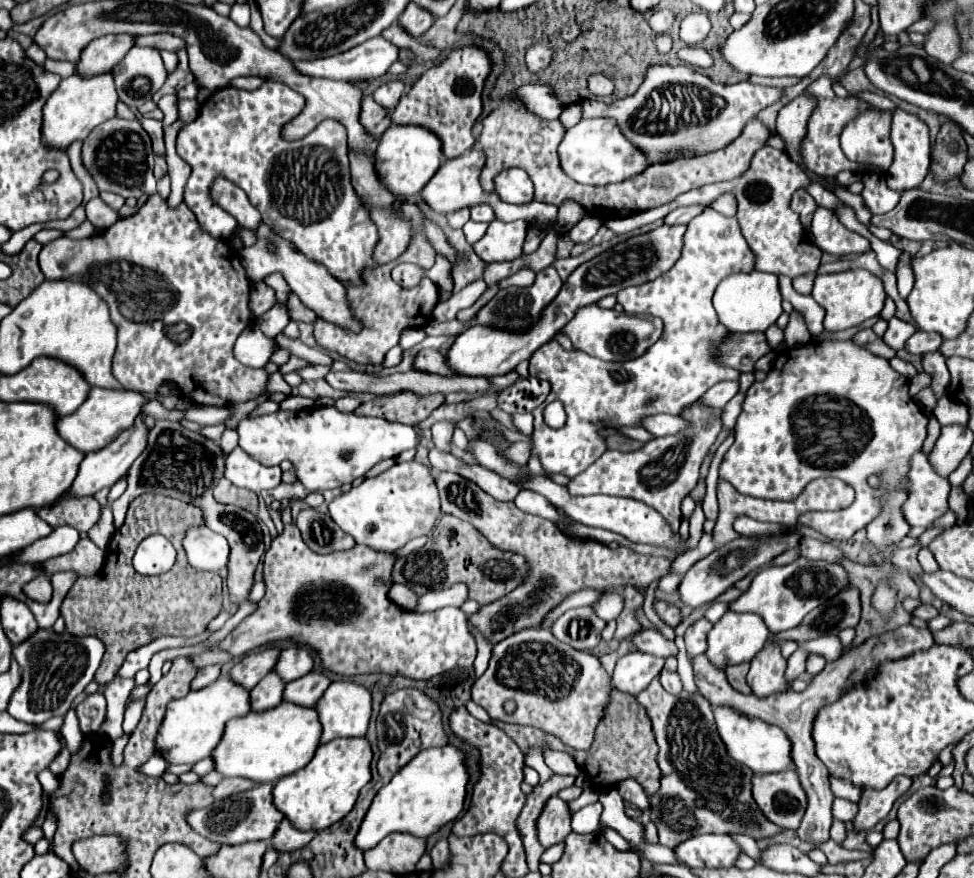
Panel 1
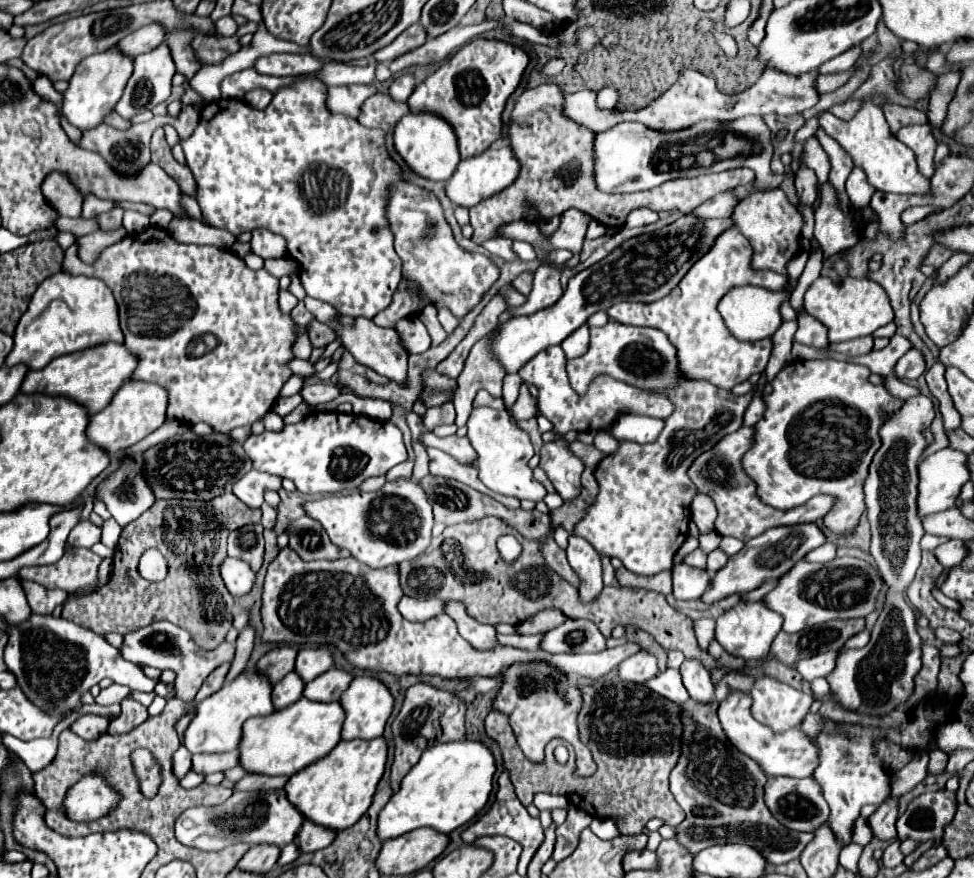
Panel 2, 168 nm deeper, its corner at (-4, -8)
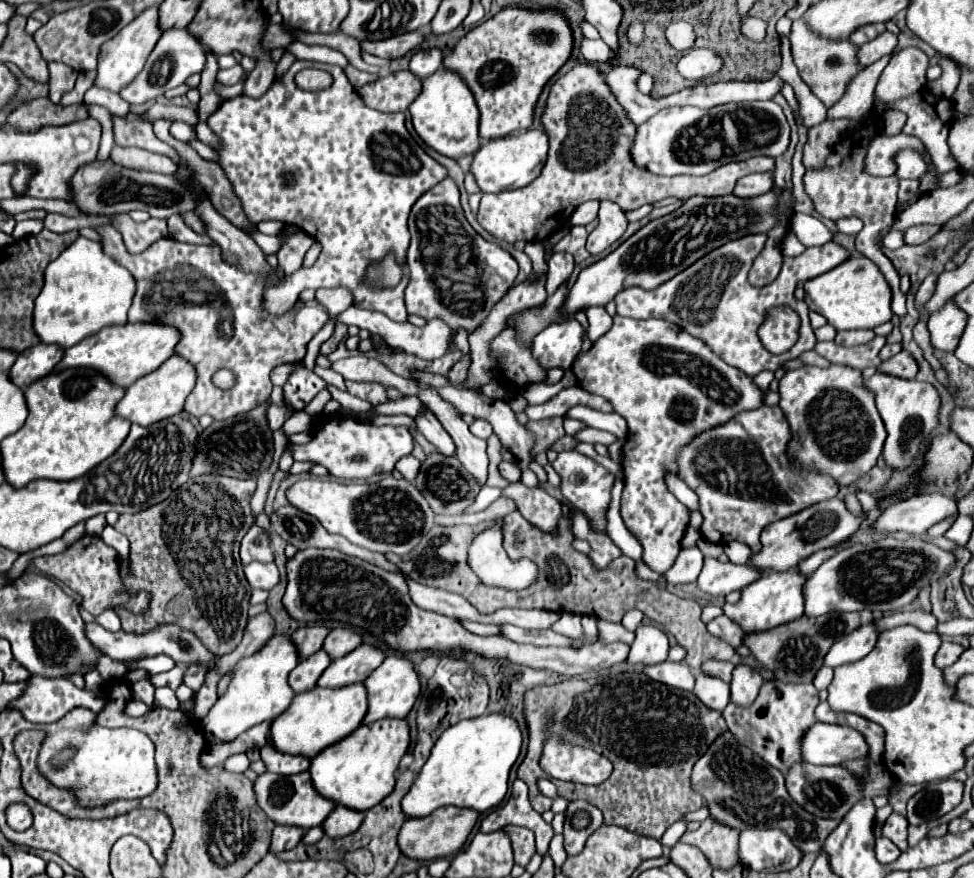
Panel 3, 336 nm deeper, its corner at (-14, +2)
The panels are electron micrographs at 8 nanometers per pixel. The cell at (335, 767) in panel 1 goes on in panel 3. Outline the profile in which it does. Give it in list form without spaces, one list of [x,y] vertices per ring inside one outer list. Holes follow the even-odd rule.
[[[379,719],[361,725],[357,731],[325,747],[311,759],[311,779],[315,789],[337,805],[351,807],[355,811],[367,811],[383,801],[395,787],[395,771],[401,757],[407,753],[411,743],[409,725],[405,719]]]

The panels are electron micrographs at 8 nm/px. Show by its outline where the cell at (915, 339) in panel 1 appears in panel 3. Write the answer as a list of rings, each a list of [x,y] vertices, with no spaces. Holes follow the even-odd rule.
[[[901,351],[897,355],[893,355],[891,359],[883,361],[879,367],[877,367],[879,373],[885,373],[885,375],[893,375],[893,377],[901,377],[901,379],[915,379],[917,375],[917,363],[915,359]]]

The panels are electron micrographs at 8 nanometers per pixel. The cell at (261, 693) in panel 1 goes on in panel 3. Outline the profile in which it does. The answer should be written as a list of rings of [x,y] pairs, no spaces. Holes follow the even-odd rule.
[[[321,649],[317,651],[315,655],[303,659],[299,663],[299,667],[295,667],[295,671],[291,671],[289,675],[289,683],[291,683],[291,689],[295,693],[303,693],[303,691],[309,691],[315,687],[317,679],[321,677],[321,673],[331,665],[331,657]]]

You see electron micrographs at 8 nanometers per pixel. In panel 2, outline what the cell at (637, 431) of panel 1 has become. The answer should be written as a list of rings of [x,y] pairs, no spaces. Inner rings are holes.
[[[597,433],[595,441],[593,441],[593,445],[599,447],[603,453],[613,453],[613,449],[617,449],[617,443],[619,441],[609,433]]]

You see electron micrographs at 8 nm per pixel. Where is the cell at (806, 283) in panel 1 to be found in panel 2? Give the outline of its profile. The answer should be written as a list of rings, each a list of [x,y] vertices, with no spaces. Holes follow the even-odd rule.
[[[829,183],[821,187],[821,205],[815,209],[815,239],[823,249],[823,262],[859,241],[855,221],[837,207],[837,195]]]

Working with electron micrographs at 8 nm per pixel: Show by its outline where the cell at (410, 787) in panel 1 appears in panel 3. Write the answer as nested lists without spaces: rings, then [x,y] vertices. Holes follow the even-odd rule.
[[[485,713],[451,725],[437,739],[409,795],[403,799],[405,815],[425,817],[443,805],[473,807],[481,813],[497,807],[505,799],[509,771],[521,753],[521,743],[517,721],[503,713]]]

